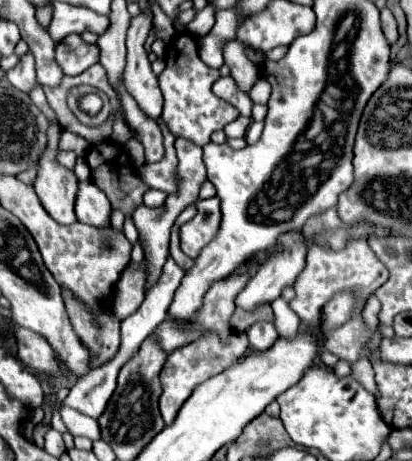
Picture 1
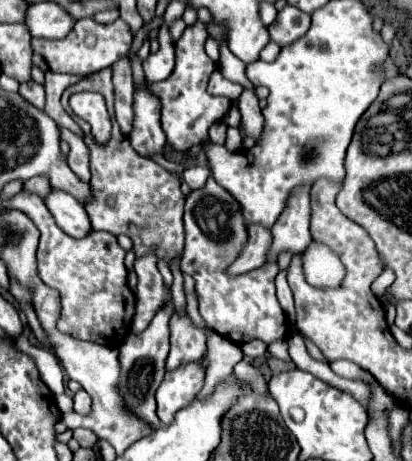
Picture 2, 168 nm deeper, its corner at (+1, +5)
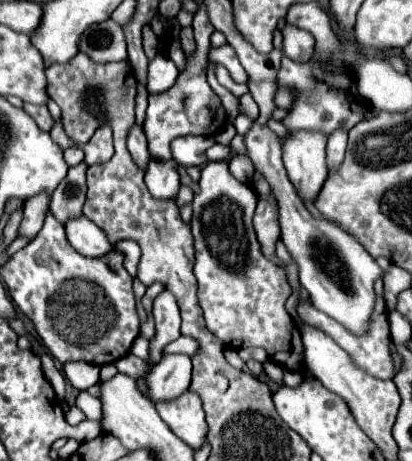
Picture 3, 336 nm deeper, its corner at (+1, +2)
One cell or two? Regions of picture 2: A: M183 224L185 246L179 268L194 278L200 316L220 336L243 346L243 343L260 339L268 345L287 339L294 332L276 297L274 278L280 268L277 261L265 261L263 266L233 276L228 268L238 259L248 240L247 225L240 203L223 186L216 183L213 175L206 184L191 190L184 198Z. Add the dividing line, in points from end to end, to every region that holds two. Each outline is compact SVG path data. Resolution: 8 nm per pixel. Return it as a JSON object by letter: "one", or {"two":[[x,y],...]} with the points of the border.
{"A":"one"}

